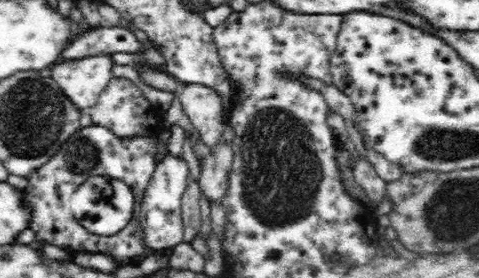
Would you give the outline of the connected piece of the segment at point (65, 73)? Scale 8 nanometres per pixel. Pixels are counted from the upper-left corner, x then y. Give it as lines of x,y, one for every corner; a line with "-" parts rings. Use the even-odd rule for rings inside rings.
101,52
100,54
91,54
82,58
70,60
60,60
52,67
52,76
57,80
59,87
79,106
83,109
97,103
99,94
108,85
111,79
115,78
113,69
118,65
113,58
112,53

